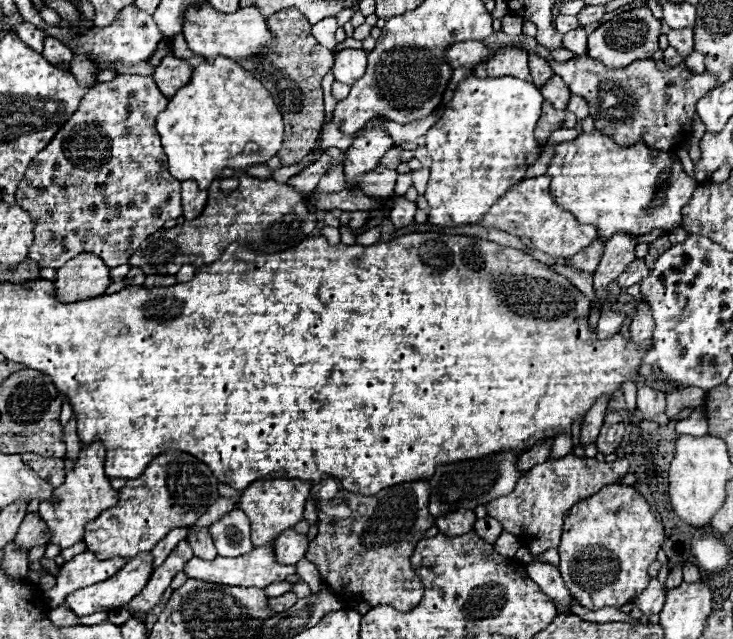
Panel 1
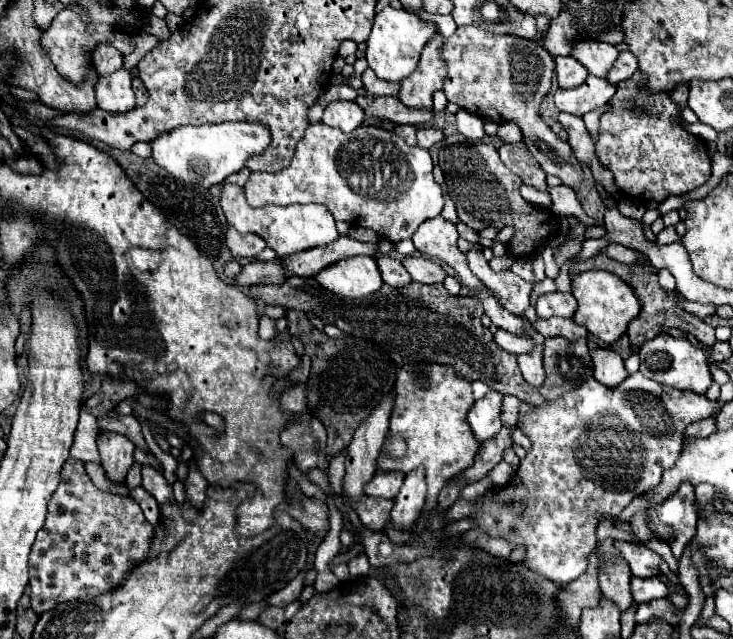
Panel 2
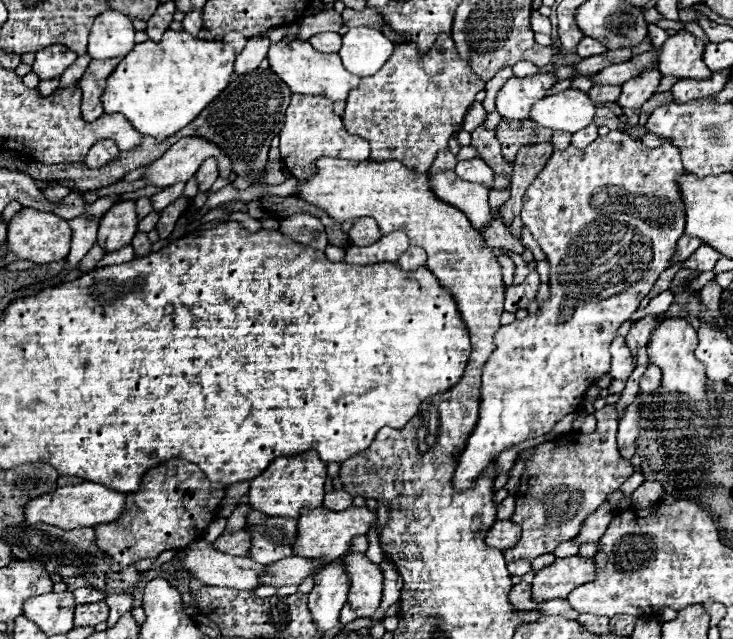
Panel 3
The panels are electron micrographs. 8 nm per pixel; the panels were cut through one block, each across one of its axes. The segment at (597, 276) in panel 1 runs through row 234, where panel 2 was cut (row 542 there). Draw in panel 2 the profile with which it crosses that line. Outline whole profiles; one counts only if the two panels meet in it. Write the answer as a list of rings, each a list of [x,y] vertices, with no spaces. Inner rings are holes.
[[[614,540],[614,546],[622,554],[622,558],[630,564],[630,570],[634,576],[652,578],[658,574],[658,564],[662,558],[656,552],[648,550],[642,544],[632,544],[632,542],[622,542],[622,540]]]

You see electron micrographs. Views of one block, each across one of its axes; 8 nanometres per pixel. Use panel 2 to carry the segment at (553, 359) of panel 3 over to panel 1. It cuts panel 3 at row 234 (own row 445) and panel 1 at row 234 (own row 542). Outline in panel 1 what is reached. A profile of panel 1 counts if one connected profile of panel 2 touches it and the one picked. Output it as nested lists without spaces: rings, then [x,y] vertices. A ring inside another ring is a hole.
[[[538,176],[514,184],[482,218],[480,226],[494,226],[514,236],[526,236],[532,240],[532,248],[542,250],[548,256],[570,258],[588,248],[598,232],[594,226],[580,224],[568,210],[558,206],[550,196],[550,176]]]

